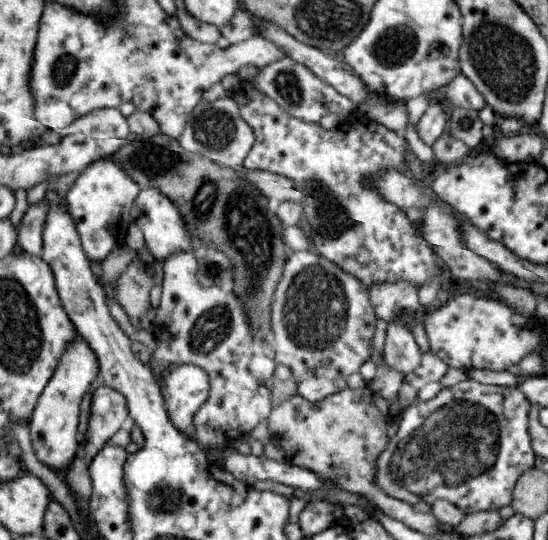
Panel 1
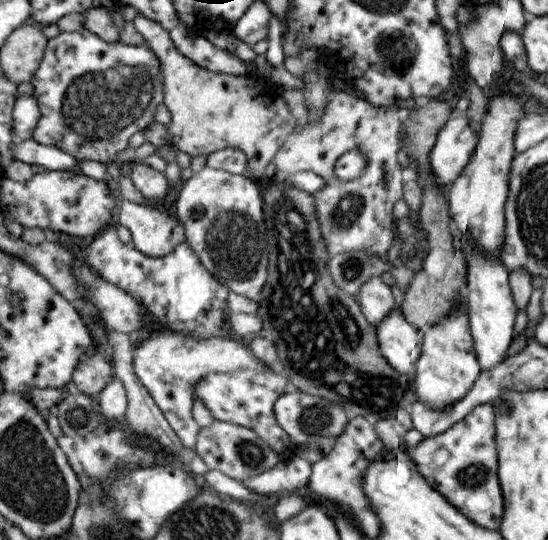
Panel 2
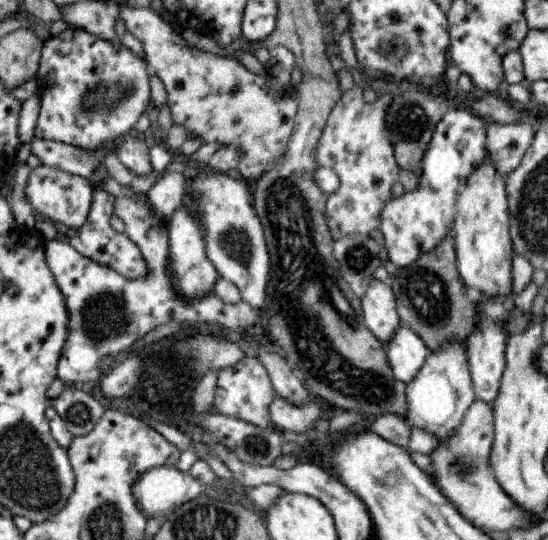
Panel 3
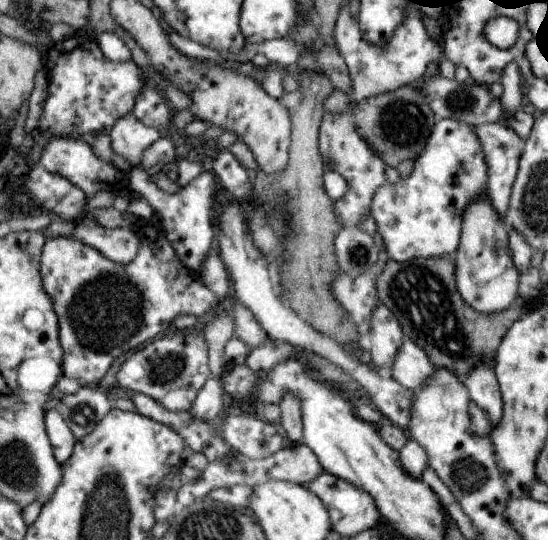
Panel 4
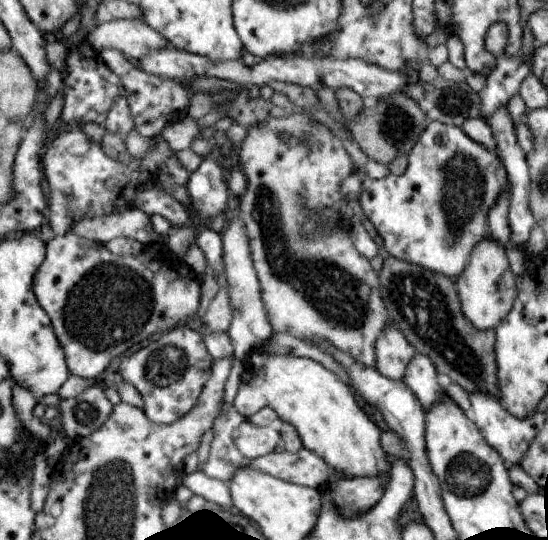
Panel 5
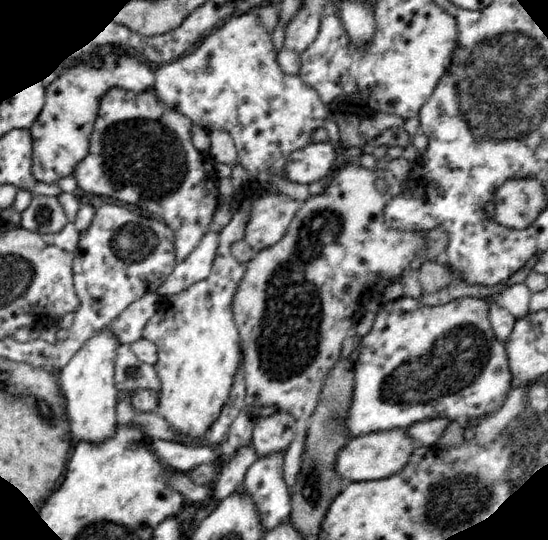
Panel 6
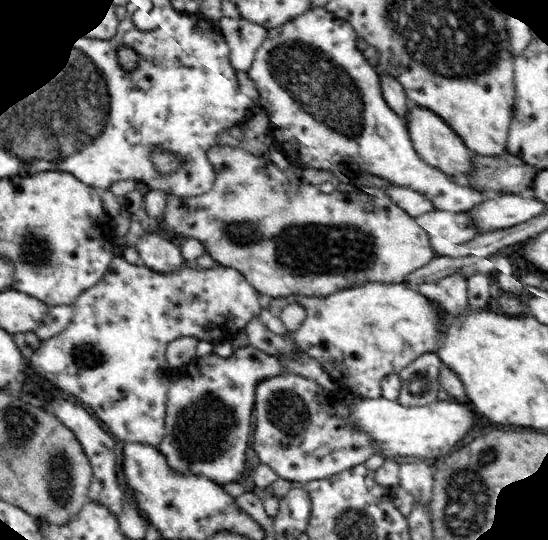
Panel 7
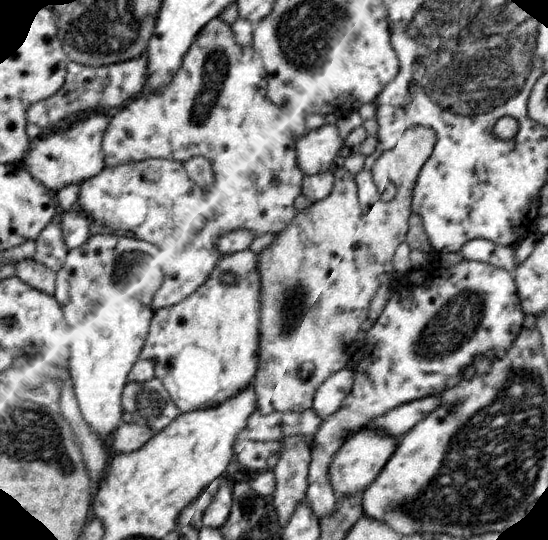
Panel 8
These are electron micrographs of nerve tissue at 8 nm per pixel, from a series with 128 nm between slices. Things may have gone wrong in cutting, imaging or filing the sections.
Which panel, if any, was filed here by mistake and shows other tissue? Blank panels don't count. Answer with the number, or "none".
none

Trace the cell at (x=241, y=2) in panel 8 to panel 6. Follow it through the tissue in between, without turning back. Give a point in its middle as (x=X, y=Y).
(x=302, y=29)

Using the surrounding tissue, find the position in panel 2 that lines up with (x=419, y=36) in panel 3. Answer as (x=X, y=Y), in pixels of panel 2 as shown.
(x=418, y=42)

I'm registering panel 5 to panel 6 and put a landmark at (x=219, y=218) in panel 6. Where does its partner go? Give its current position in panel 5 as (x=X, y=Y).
(x=199, y=281)

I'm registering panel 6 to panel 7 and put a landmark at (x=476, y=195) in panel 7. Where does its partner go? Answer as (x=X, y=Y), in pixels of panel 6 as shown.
(x=288, y=489)

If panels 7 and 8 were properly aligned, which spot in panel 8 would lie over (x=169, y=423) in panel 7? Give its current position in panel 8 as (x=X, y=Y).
(x=133, y=154)

